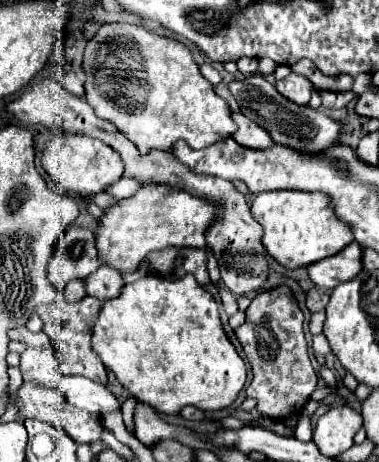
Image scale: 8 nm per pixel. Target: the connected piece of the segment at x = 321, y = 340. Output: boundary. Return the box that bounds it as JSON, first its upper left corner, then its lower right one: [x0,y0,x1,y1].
[313,334,331,356]

